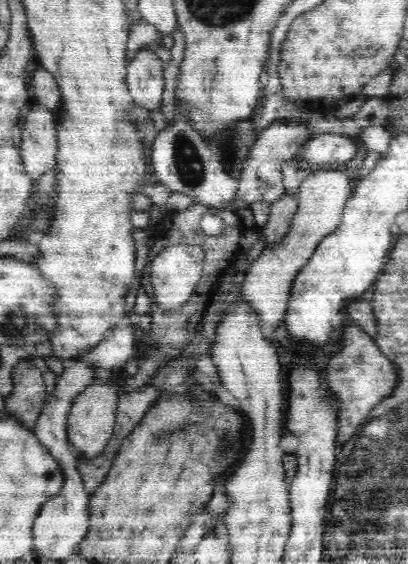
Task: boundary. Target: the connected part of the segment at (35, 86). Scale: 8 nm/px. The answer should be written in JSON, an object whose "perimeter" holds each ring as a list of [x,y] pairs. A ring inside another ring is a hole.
{"perimeter":[[[35,68],[33,77],[30,77],[28,94],[37,101],[38,105],[49,110],[59,111],[62,108],[60,91],[56,80],[47,70]]]}

